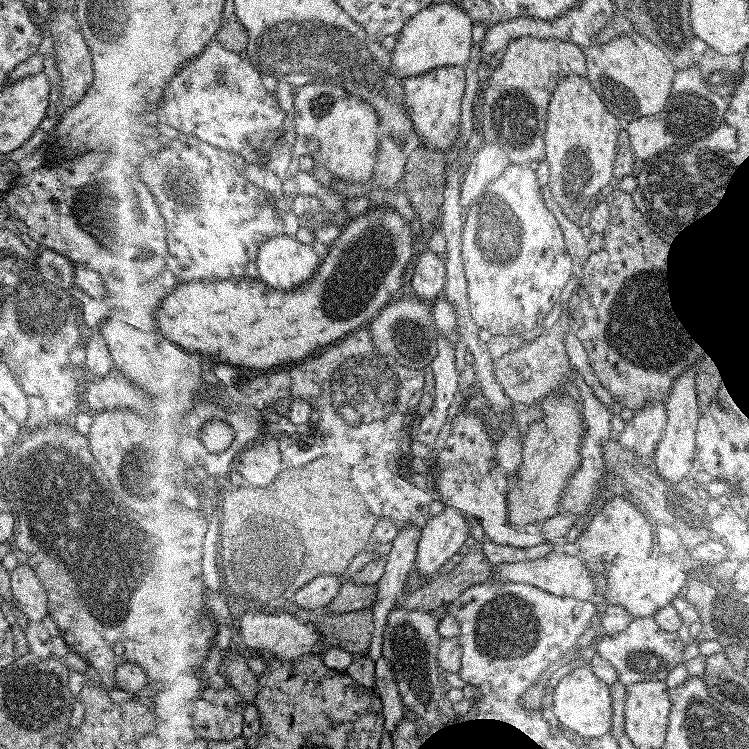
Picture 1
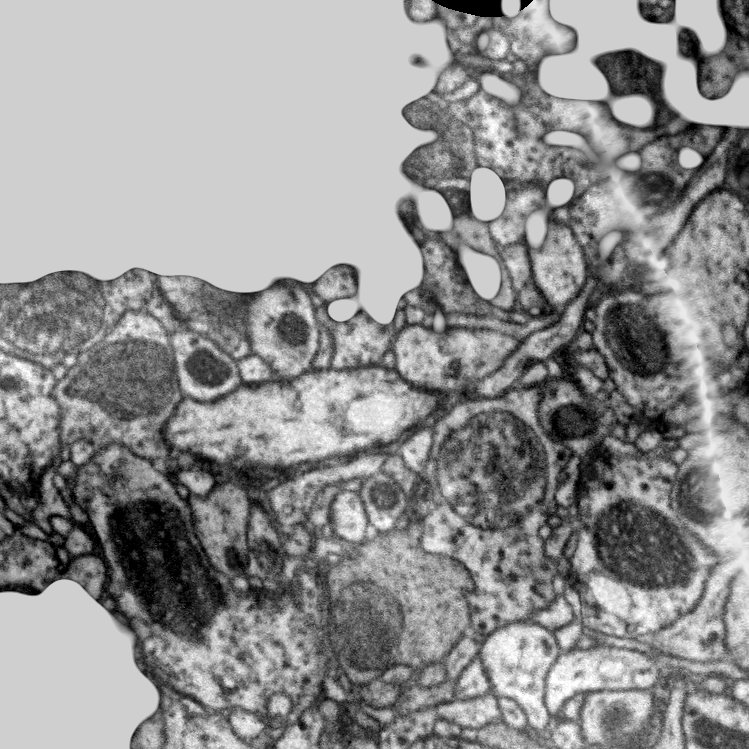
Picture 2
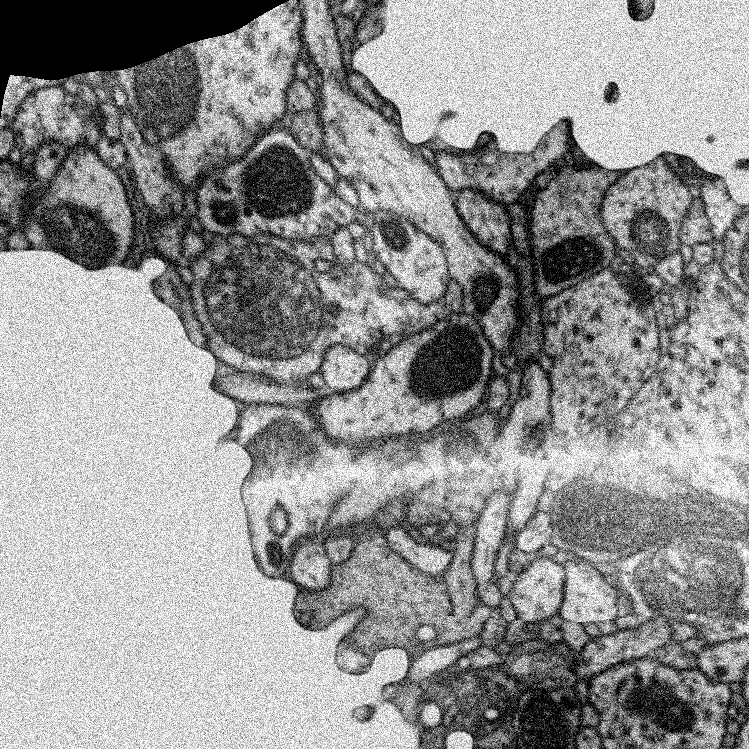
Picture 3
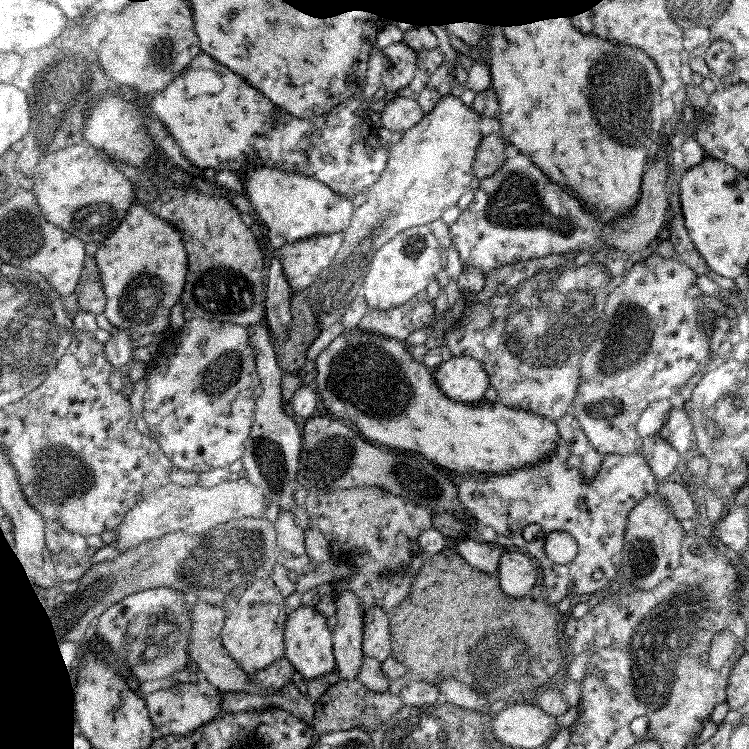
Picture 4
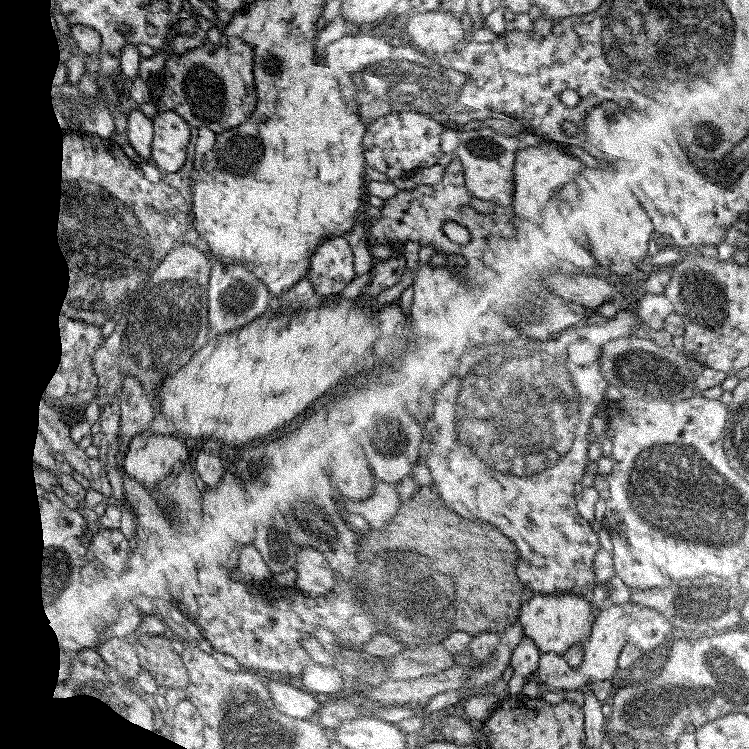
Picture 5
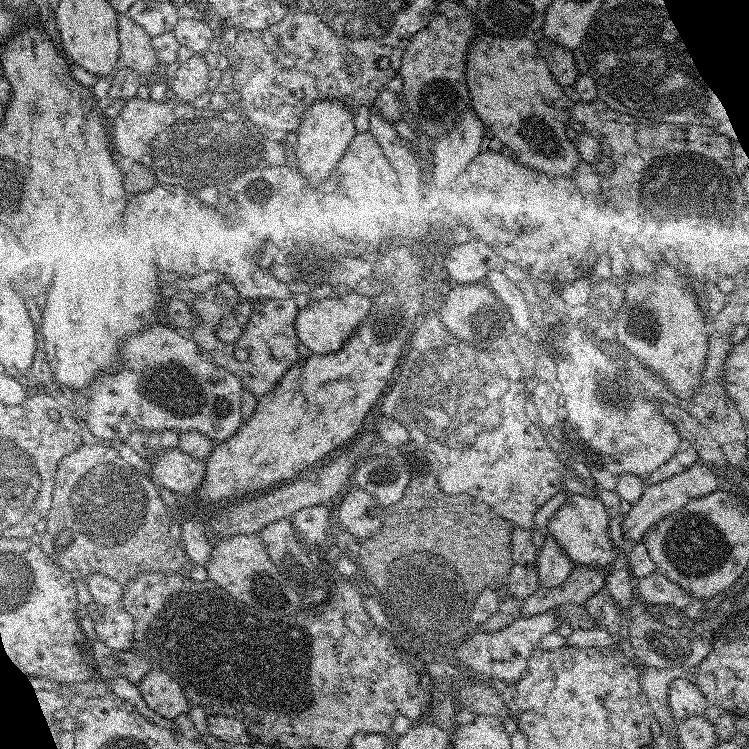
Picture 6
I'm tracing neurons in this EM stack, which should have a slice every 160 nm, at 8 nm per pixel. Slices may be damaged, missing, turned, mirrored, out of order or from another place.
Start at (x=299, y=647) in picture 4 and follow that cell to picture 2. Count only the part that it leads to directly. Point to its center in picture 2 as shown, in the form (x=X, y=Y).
(x=516, y=657)

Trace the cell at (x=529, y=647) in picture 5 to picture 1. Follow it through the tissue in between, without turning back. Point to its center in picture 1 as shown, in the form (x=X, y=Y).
(x=400, y=561)

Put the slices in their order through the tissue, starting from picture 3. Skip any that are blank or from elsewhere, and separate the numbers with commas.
3, 4, 1, 6, 2, 5

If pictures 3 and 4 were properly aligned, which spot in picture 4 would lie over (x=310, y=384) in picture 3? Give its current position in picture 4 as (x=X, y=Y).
(x=506, y=400)

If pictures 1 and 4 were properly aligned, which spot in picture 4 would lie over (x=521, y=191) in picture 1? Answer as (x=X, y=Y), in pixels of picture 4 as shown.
(x=200, y=345)

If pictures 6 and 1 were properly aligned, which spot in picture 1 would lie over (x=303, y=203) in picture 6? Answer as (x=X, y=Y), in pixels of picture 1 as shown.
(x=363, y=129)

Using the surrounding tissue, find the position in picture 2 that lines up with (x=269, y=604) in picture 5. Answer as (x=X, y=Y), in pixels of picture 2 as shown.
(x=248, y=638)

